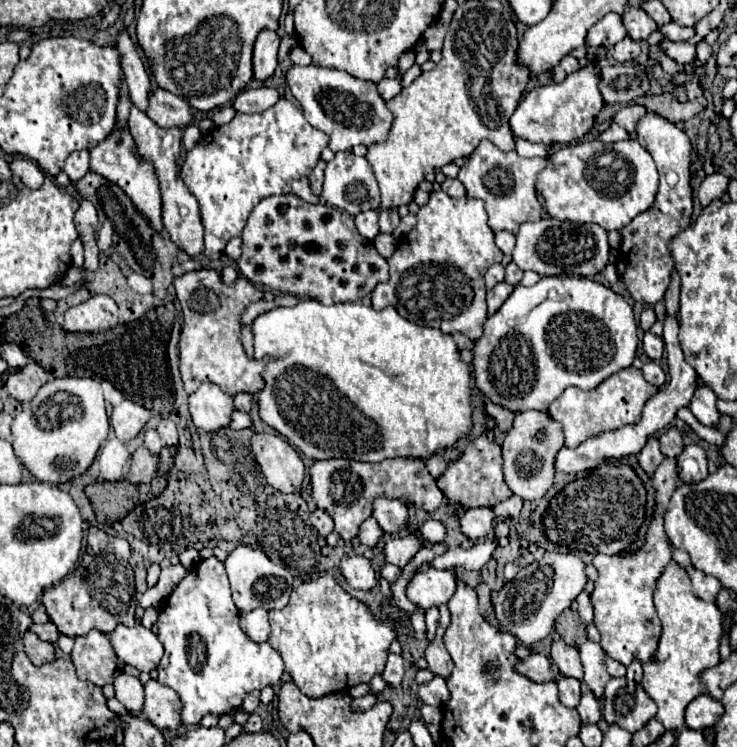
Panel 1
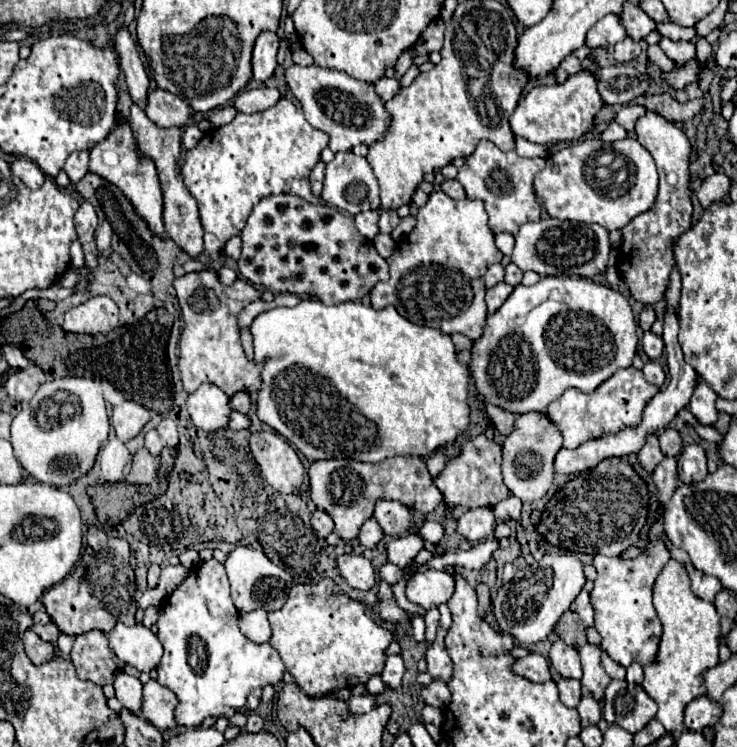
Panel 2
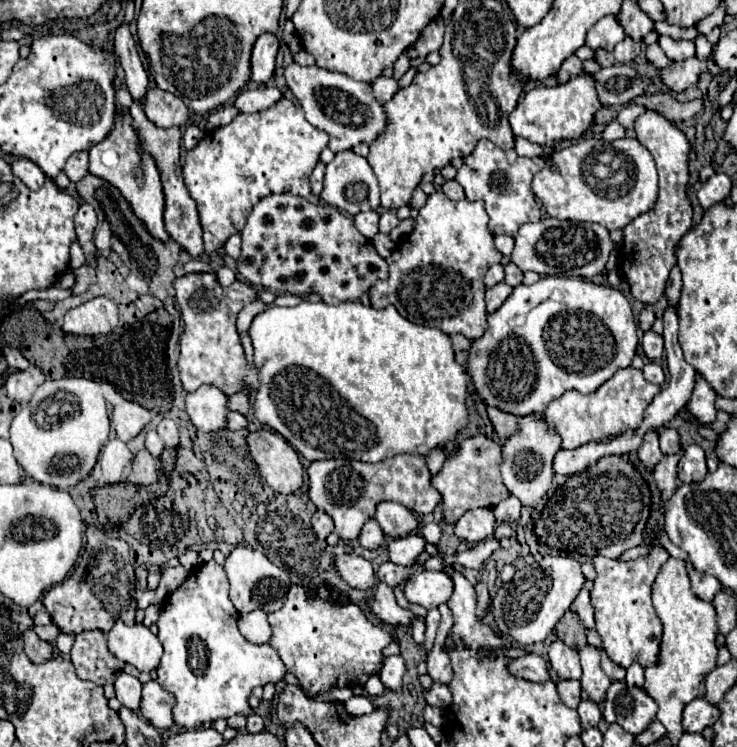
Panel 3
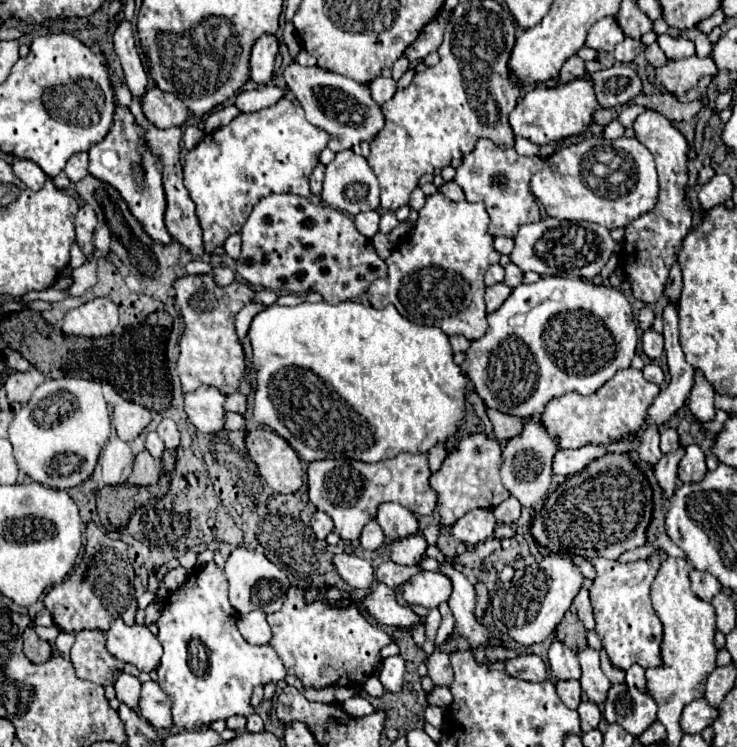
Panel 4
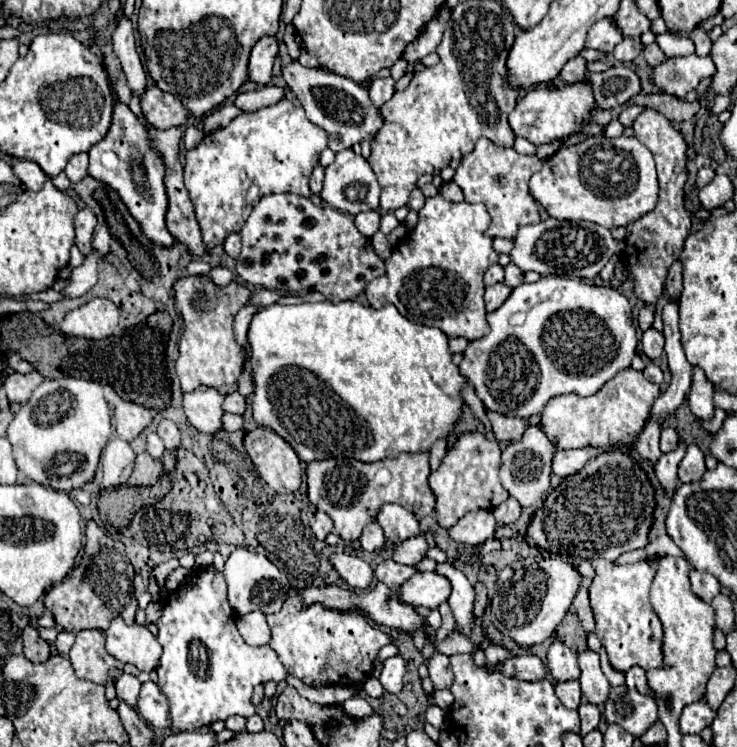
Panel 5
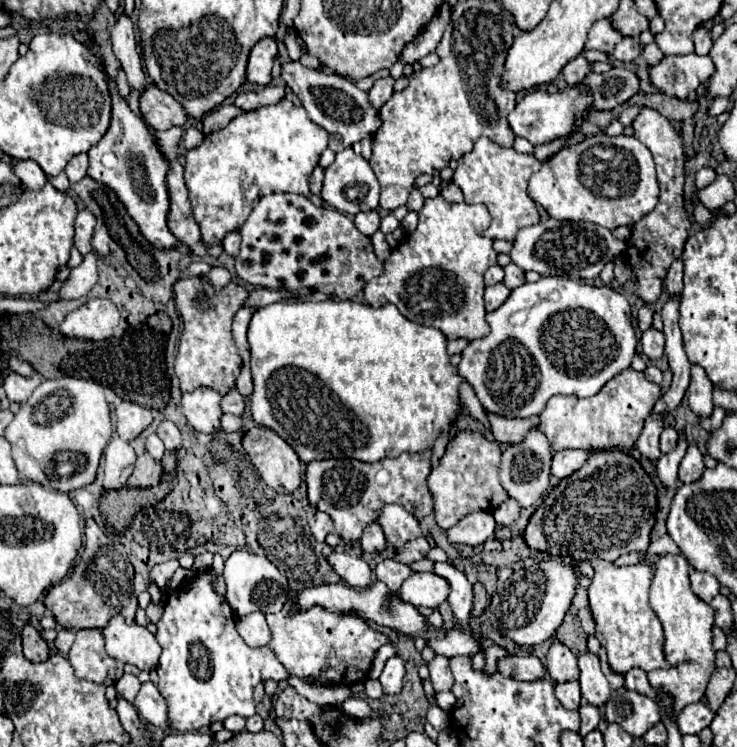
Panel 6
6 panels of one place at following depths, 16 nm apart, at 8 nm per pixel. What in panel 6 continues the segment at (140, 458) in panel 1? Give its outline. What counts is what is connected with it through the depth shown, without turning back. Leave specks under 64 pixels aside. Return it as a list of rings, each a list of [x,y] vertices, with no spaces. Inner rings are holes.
[[[148,452],[140,454],[136,458],[136,464],[134,464],[134,472],[132,476],[128,478],[128,486],[132,488],[146,488],[146,486],[156,486],[158,480],[160,480],[160,474],[162,474],[162,464],[156,462]]]

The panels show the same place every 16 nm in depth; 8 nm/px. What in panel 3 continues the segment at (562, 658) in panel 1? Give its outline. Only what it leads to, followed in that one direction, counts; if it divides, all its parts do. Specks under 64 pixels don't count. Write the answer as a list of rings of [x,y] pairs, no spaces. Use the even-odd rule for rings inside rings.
[[[556,640],[550,646],[548,652],[548,660],[552,670],[560,676],[560,678],[580,678],[580,658],[578,652],[574,648],[568,648],[562,640]]]

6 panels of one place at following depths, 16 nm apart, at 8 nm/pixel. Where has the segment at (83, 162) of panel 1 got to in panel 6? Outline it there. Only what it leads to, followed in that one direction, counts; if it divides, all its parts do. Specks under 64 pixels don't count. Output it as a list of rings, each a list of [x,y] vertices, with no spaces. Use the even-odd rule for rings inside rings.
[[[76,154],[66,164],[66,174],[68,174],[70,182],[82,180],[86,176],[86,170],[88,170],[88,154]]]

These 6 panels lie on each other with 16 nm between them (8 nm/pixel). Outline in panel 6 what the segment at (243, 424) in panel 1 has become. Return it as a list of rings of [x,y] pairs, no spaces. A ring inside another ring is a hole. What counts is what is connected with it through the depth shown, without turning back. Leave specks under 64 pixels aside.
[[[224,414],[222,416],[222,430],[226,430],[226,432],[242,430],[242,418],[234,416],[234,414]]]

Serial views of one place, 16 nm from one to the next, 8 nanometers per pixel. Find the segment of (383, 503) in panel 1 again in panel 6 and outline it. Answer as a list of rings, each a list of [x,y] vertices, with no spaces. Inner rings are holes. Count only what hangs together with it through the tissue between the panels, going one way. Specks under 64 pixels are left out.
[[[386,504],[378,516],[378,524],[382,526],[386,540],[396,548],[400,548],[404,540],[412,540],[422,534],[418,520],[398,504]]]

